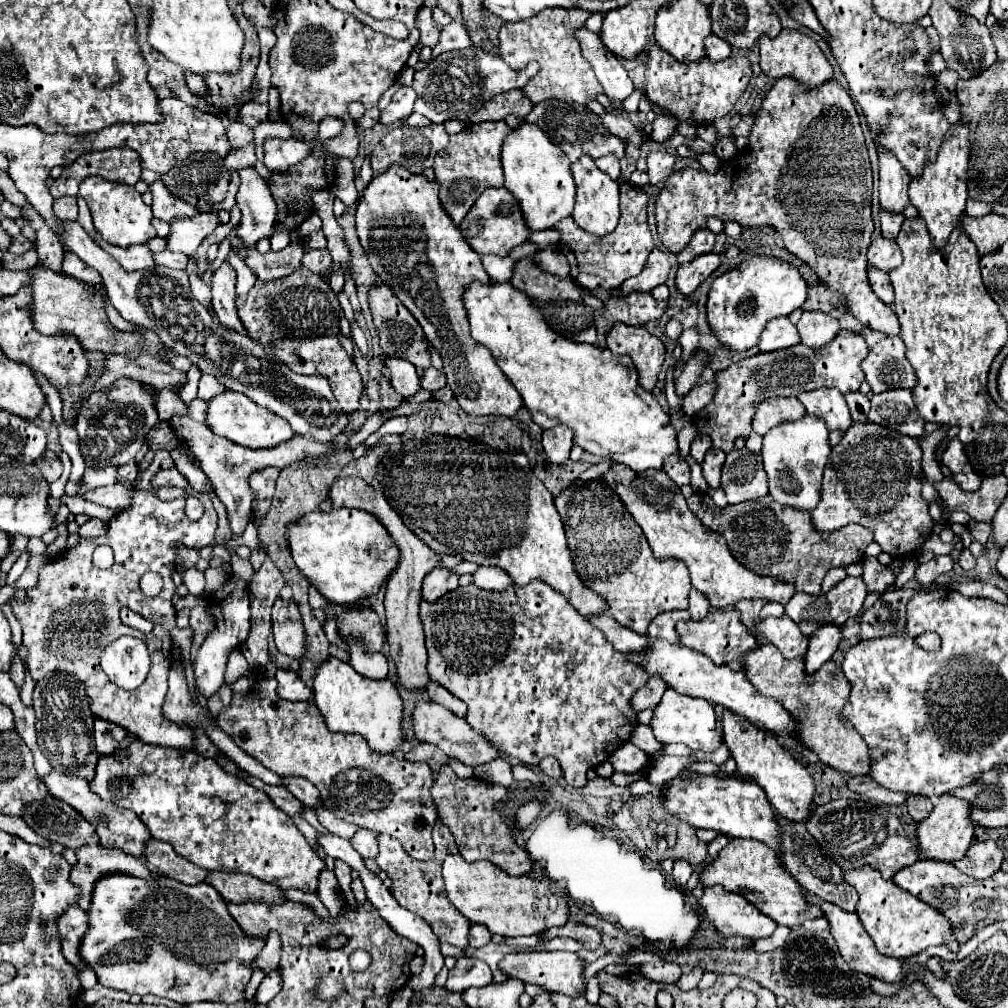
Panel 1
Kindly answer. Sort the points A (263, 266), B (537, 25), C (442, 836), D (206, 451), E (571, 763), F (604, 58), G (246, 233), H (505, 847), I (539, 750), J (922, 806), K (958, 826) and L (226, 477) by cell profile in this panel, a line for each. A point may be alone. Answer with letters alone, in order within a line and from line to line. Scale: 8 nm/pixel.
A
B
C
D L
E I
F
G
H
J
K

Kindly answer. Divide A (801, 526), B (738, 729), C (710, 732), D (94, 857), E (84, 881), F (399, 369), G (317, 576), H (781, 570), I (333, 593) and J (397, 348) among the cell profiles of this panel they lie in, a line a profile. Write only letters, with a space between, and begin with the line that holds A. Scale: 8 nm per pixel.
A H
B
C
D E
F
G I
J

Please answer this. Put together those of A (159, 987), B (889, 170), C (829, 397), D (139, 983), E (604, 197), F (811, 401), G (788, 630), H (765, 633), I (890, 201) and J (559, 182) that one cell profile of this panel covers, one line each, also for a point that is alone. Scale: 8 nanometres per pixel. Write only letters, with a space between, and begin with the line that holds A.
A D
B I
C F
E
G H
J

